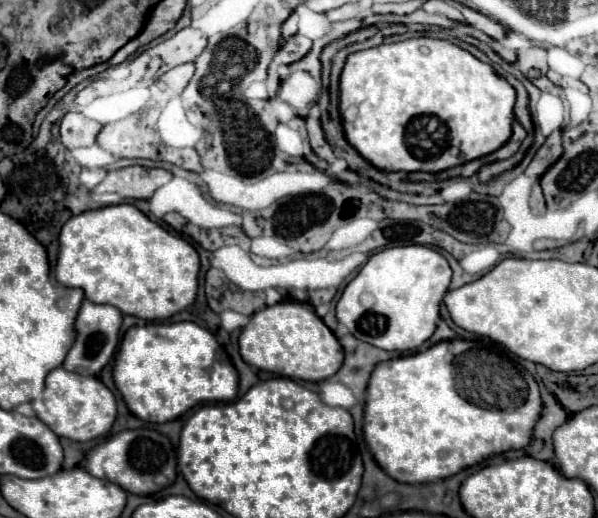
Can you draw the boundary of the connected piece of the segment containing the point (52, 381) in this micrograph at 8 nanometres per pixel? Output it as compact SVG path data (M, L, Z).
M63 367L53 369L45 379L45 389L41 400L31 405L37 417L55 431L59 437L67 437L73 441L91 441L95 437L105 435L117 415L113 393L95 377L83 377L73 371L65 371Z

